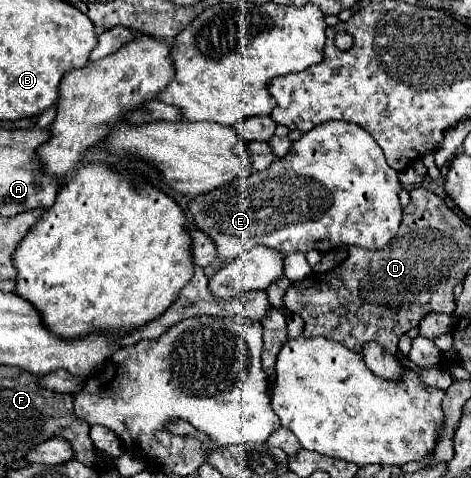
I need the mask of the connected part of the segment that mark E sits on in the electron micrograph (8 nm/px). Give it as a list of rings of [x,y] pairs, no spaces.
[[[326,121],[294,141],[288,155],[280,161],[274,161],[268,169],[256,171],[244,179],[236,179],[232,185],[224,185],[190,201],[190,213],[194,215],[196,225],[216,243],[218,259],[212,263],[212,267],[220,269],[226,259],[236,259],[240,253],[246,253],[256,245],[276,247],[284,255],[294,251],[306,253],[310,249],[326,253],[340,243],[360,245],[374,251],[382,249],[400,227],[400,191],[402,183],[398,171],[386,163],[380,145],[366,129],[360,129],[360,125],[348,121]]]

